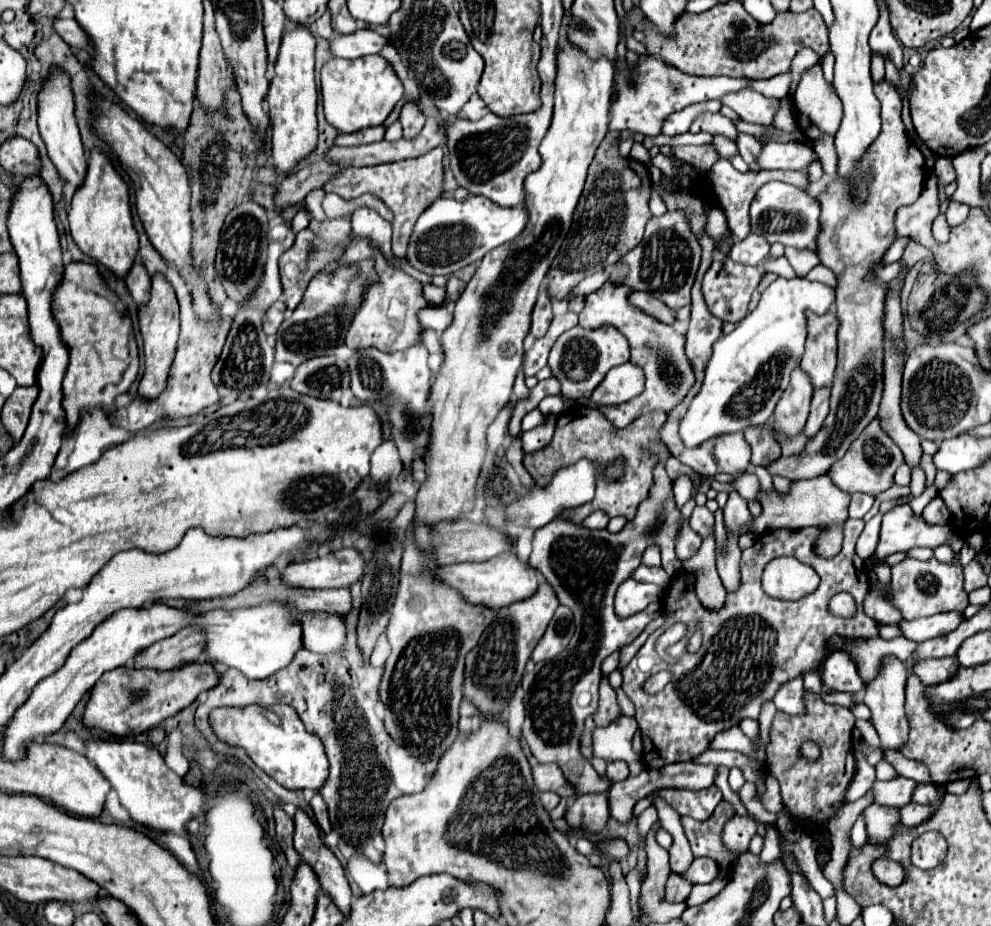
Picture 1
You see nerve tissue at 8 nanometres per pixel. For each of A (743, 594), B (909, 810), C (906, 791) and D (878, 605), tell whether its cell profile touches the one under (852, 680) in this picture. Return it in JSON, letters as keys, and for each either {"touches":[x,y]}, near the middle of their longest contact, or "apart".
{"A":{"touches":[825,658]},"B":"apart","C":"apart","D":"apart"}

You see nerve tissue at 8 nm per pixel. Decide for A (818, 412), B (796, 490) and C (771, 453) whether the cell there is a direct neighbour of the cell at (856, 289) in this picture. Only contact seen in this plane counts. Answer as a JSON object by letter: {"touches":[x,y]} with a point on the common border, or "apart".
{"A":{"touches":[825,416]},"B":{"touches":[810,477]},"C":{"touches":[774,461]}}

